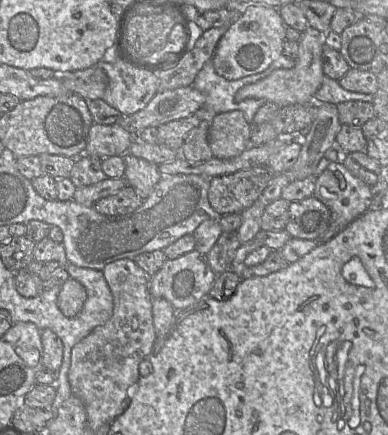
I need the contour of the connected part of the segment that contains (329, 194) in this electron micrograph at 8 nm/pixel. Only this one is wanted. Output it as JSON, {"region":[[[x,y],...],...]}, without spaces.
{"region":[[[331,162],[324,172],[315,179],[313,197],[325,204],[331,211],[331,220],[327,230],[316,240],[325,243],[341,231],[359,216],[364,214],[370,207],[372,194],[371,186],[353,175],[343,163]]]}

